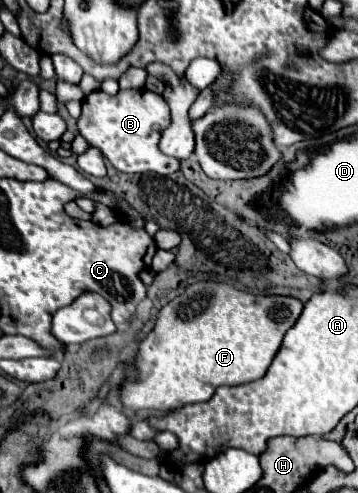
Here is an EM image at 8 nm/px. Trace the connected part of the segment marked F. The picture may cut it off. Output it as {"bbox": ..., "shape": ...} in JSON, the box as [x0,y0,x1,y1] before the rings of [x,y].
{"bbox":[121,280,303,412],"shape":[[[203,280],[187,286],[181,296],[159,310],[155,328],[139,344],[135,360],[139,380],[123,390],[121,400],[125,408],[129,412],[137,412],[141,408],[169,412],[185,404],[209,400],[219,386],[237,386],[265,376],[281,348],[285,332],[297,322],[301,312],[303,302],[293,296],[255,296],[217,280]]]}

